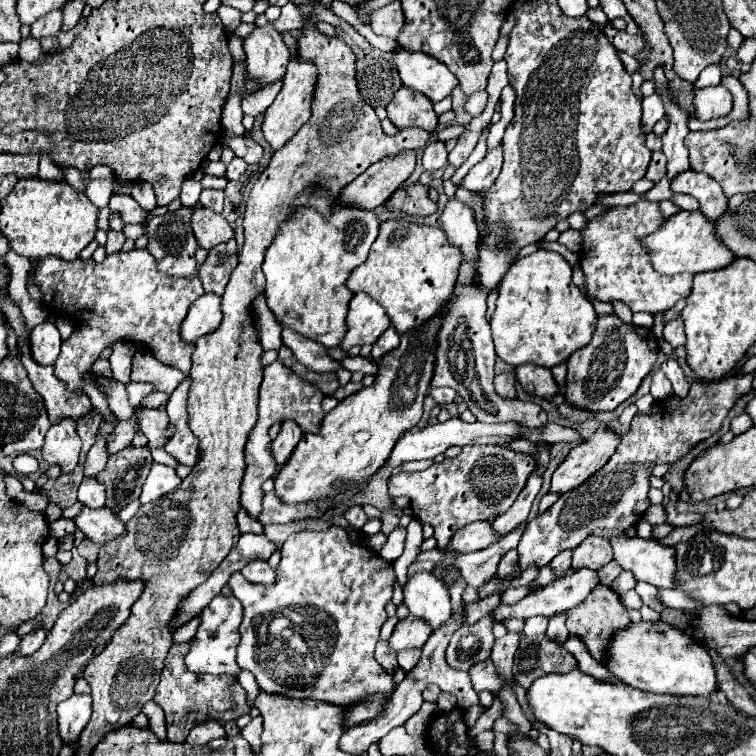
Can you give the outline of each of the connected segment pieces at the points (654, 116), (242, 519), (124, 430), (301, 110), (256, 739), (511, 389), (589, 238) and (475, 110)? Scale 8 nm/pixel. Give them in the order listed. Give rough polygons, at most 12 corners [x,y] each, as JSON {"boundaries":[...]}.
{"boundaries":[[[655,94],[643,98],[641,126],[649,134],[663,118],[663,104]],[[243,508],[237,513],[241,534],[264,535],[264,526]],[[135,408],[133,418],[121,420],[107,440],[109,454],[127,448],[139,426]],[[289,60],[263,134],[279,150],[311,116],[317,68]],[[255,717],[242,729],[242,737],[259,748],[263,719]],[[515,374],[495,376],[495,392],[515,400]],[[657,202],[613,206],[581,230],[587,296],[665,312],[693,274],[653,270],[641,238]],[[475,92],[465,104],[471,118],[479,116],[487,104],[487,92]]]}

